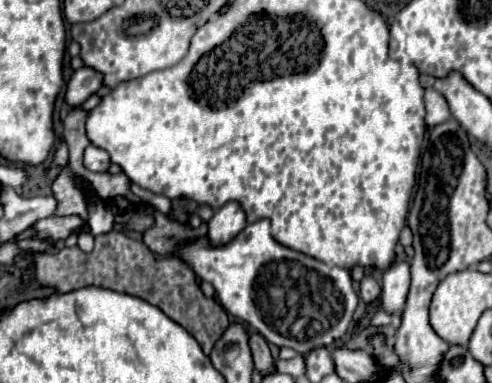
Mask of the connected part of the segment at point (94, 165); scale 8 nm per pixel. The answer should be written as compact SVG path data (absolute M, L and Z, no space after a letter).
M90 145L86 151L84 151L84 167L88 171L108 171L108 167L112 165L110 157L108 157L108 151L96 147L96 145Z

